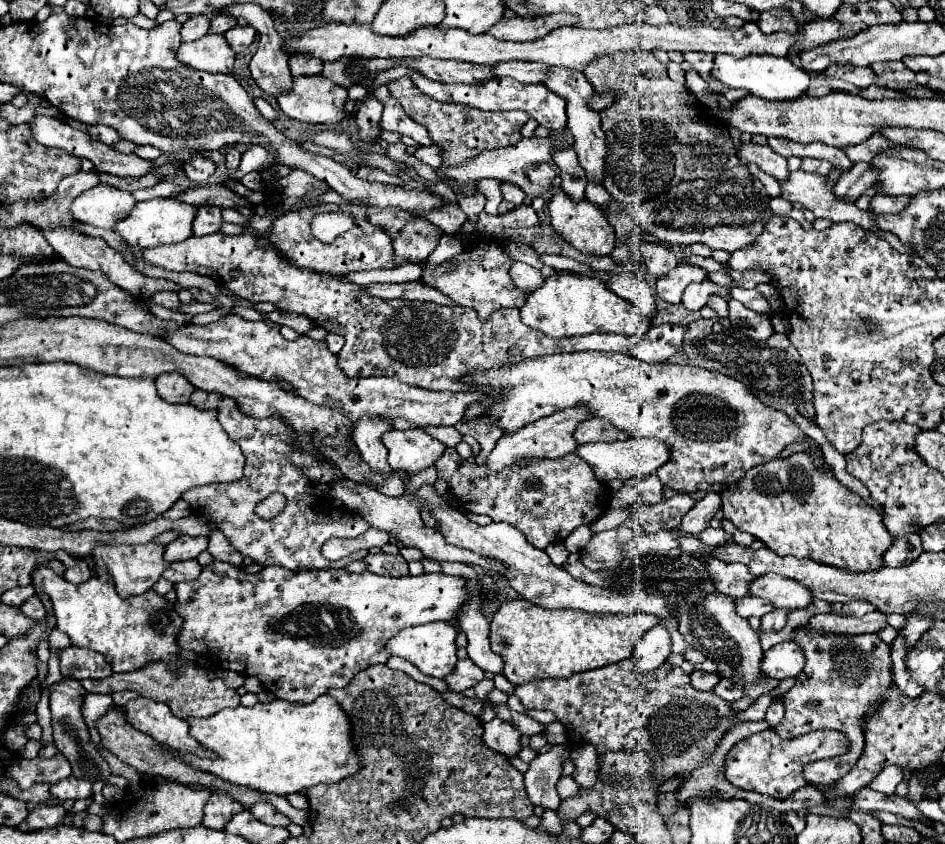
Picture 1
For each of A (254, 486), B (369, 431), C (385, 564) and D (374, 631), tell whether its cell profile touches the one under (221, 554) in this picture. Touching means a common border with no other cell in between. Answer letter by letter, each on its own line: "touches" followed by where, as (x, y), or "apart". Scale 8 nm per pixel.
A: touches (229, 541)
B: apart
C: apart
D: touches (228, 562)

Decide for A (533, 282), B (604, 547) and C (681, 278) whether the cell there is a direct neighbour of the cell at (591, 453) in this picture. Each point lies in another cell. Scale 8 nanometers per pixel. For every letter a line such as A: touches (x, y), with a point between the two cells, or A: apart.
A: apart
B: apart
C: apart

